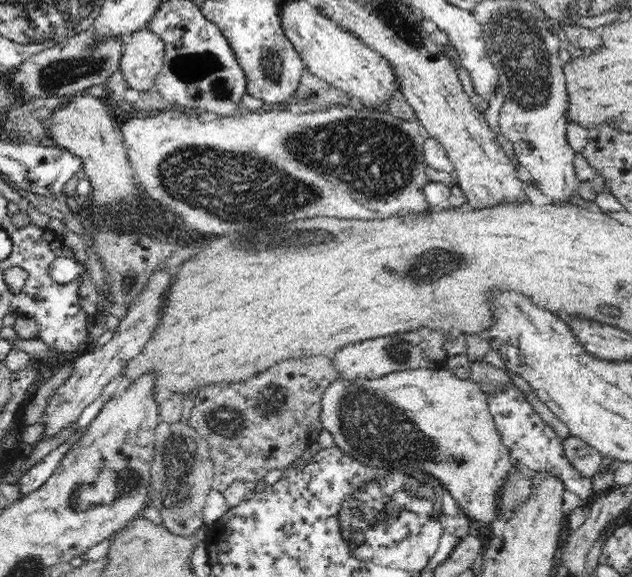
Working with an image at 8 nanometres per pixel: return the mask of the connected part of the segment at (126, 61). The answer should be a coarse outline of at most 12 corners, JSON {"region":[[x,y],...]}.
{"region":[[148,26],[126,37],[124,80],[145,93],[167,42]]}

